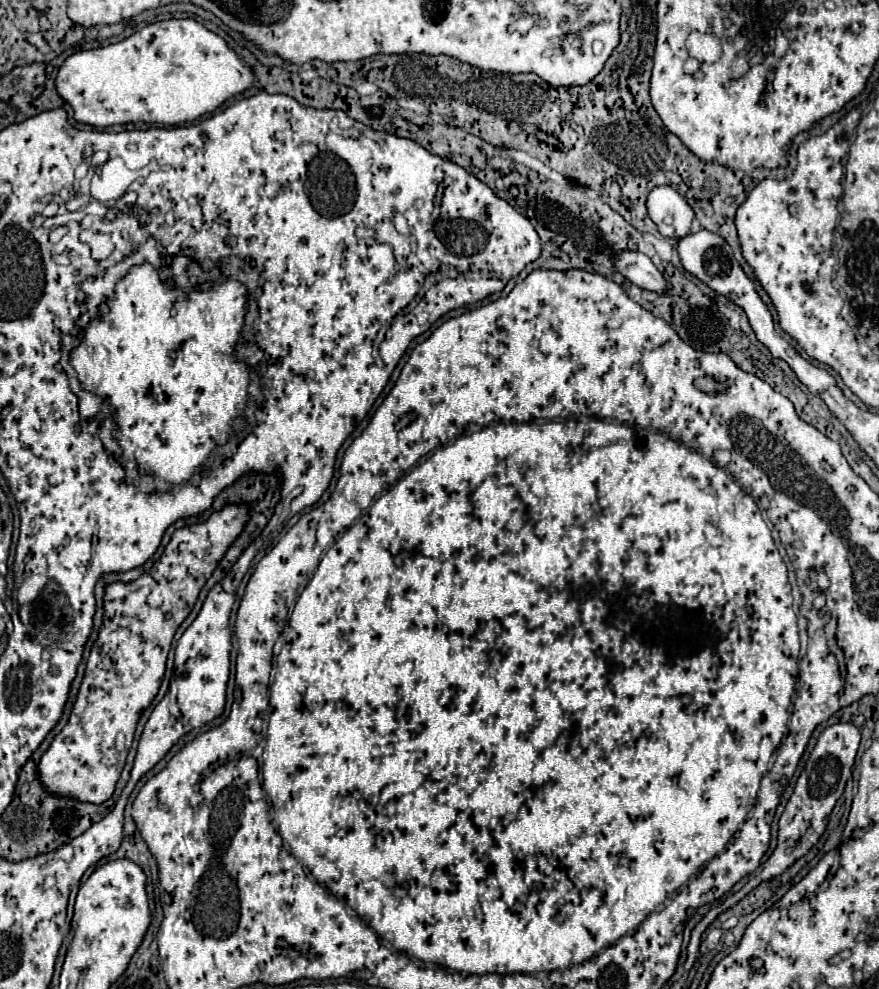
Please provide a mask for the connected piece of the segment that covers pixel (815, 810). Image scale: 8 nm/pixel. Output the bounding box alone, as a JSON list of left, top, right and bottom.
[683,724,860,971]

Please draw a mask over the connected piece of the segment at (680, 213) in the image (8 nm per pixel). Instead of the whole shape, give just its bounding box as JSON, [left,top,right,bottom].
[646,186,694,240]

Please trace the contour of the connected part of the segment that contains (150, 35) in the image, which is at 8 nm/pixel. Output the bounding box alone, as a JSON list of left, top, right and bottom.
[56,18,256,126]

